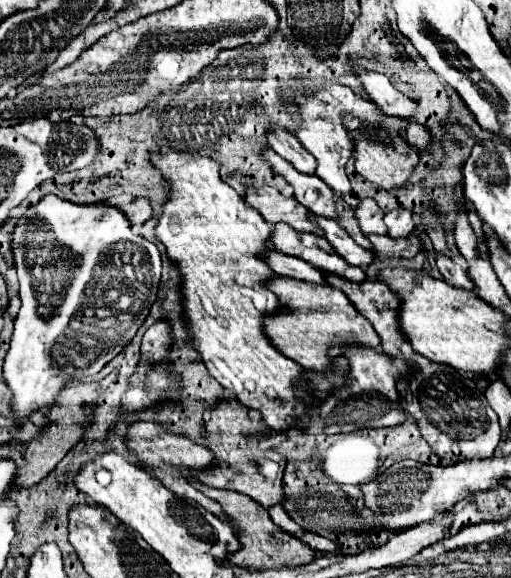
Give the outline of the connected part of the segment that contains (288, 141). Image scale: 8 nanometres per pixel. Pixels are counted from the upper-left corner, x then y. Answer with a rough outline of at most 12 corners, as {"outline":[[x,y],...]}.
{"outline":[[269,127],[267,143],[297,171],[315,173],[317,161],[293,133]]}

